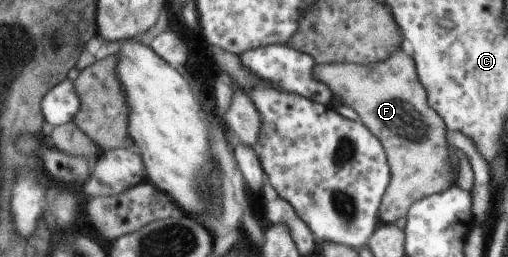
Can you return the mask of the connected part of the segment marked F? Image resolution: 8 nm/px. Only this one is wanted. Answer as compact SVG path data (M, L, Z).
M396 51L374 67L316 64L311 72L313 78L330 88L337 103L356 112L357 120L371 130L384 147L391 177L378 207L379 224L394 224L396 219L408 215L415 201L442 193L454 183L449 151L444 147L445 123L428 105L425 89L418 83L417 70L410 57L409 51L408 55Z

